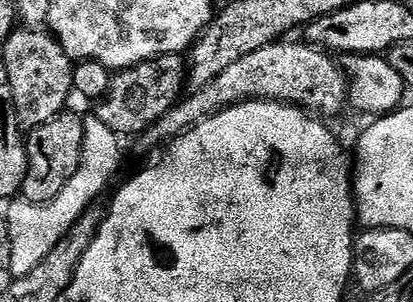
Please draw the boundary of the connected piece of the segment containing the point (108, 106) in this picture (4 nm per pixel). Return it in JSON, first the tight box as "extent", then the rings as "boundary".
{"extent":[95,54,187,137],"boundary":[[[184,54],[164,55],[118,71],[109,80],[109,92],[96,104],[95,118],[116,135],[140,137],[182,98],[187,87],[187,59]]]}

